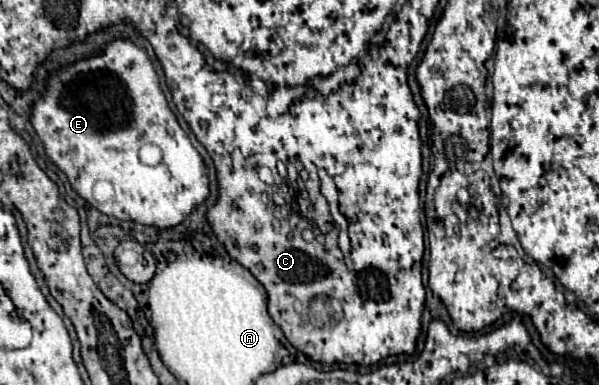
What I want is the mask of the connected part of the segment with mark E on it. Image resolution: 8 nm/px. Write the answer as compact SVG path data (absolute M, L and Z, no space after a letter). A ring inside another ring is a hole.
M118 38L104 46L96 56L80 58L48 72L44 92L32 104L32 128L40 136L50 162L68 176L72 190L96 210L118 220L174 228L210 196L206 162L170 110L146 50L128 38ZM126 112L130 112L130 124L112 128L112 124L126 120ZM144 144L160 146L162 162L158 166L140 162L138 150ZM96 182L112 184L114 196L108 202L94 198Z

